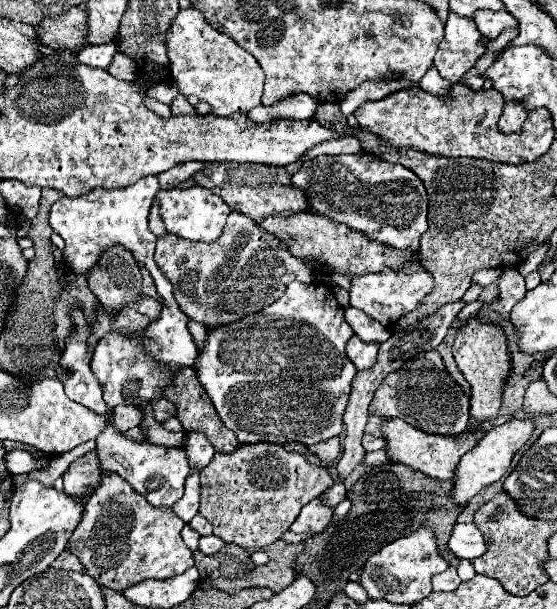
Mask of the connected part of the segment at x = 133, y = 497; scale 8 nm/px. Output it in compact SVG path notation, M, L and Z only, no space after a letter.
M118 473L104 475L84 507L84 517L70 537L70 551L100 585L120 591L144 579L168 579L194 565L180 531L184 521L166 507L152 507Z

